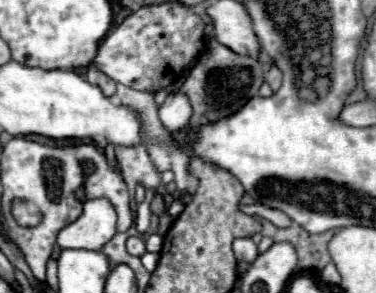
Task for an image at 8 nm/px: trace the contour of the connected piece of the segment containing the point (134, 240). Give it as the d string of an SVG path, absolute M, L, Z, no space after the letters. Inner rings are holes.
M132 236L132 238L128 238L128 252L130 252L132 256L142 256L142 254L146 252L146 244L144 244L144 240L142 240L140 236Z

